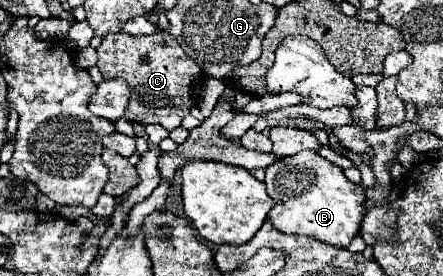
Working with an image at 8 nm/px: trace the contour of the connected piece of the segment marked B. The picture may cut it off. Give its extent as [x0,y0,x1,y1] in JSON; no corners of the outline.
[266,151,366,249]

